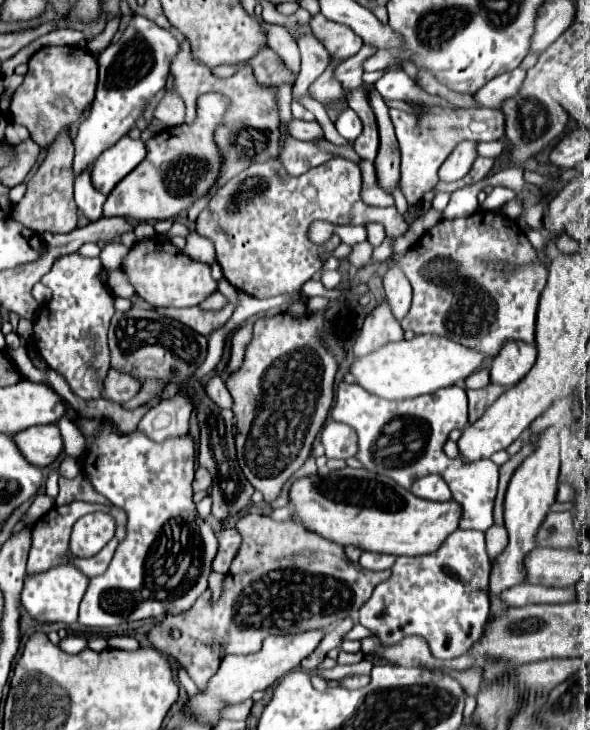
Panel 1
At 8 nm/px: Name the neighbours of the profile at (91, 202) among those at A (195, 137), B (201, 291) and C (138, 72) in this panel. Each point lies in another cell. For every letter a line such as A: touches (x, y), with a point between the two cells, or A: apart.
A: touches (103, 205)
B: apart
C: touches (83, 170)

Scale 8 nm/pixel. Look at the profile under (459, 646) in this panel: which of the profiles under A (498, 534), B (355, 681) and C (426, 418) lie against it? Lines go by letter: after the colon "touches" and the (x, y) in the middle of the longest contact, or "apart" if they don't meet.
A: touches (486, 547)
B: apart
C: touches (471, 529)

